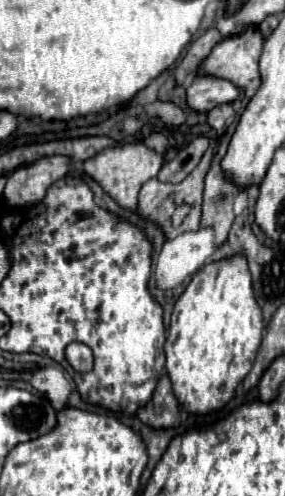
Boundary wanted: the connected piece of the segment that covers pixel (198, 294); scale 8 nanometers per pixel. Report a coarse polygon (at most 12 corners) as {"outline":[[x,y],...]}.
{"outline":[[243,253],[195,273],[165,367],[189,413],[251,371],[263,313]]}

